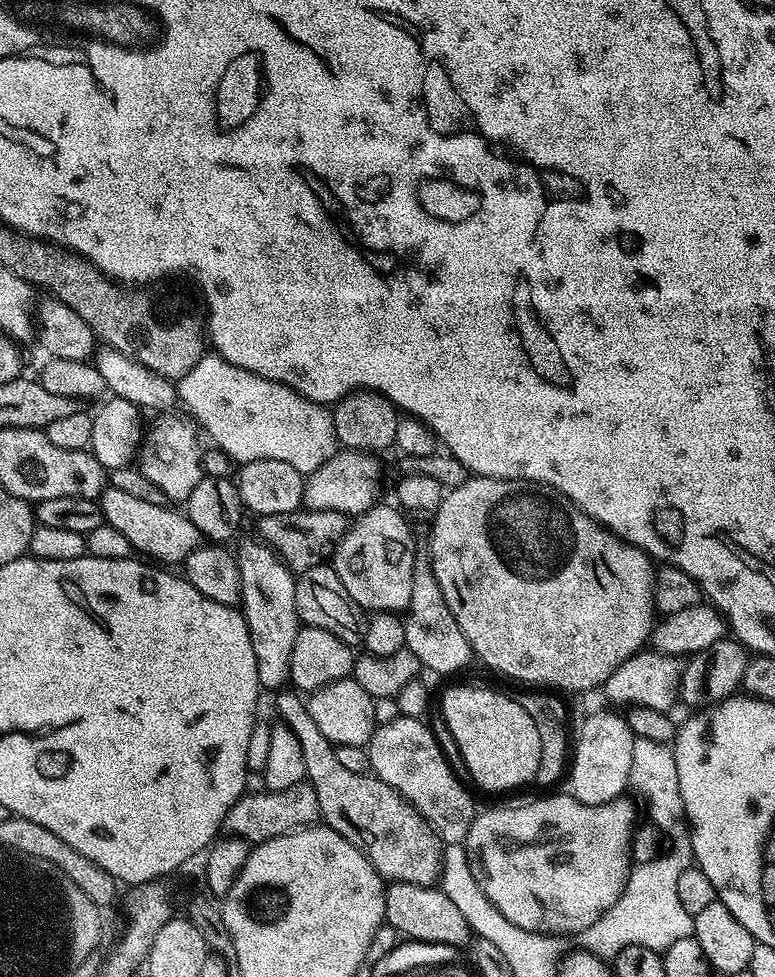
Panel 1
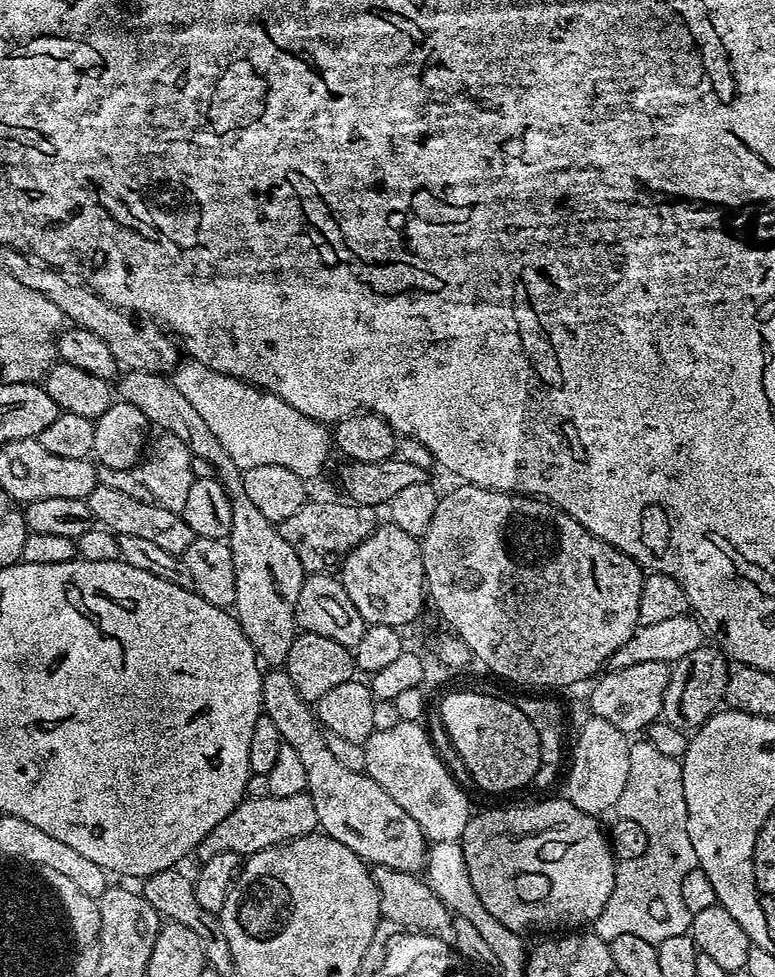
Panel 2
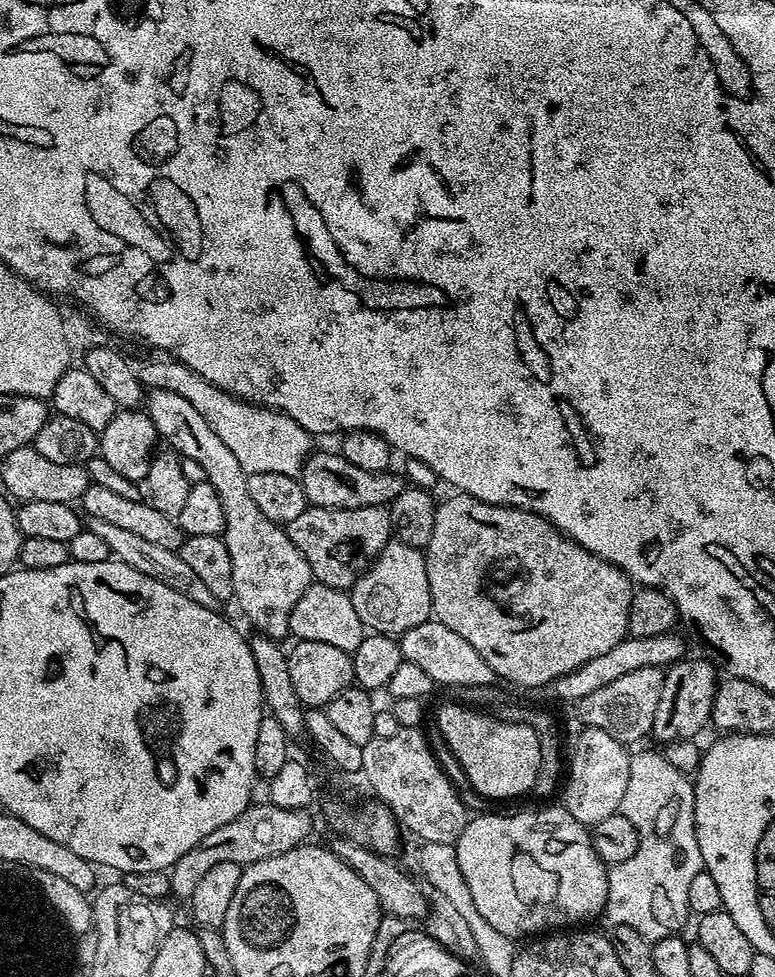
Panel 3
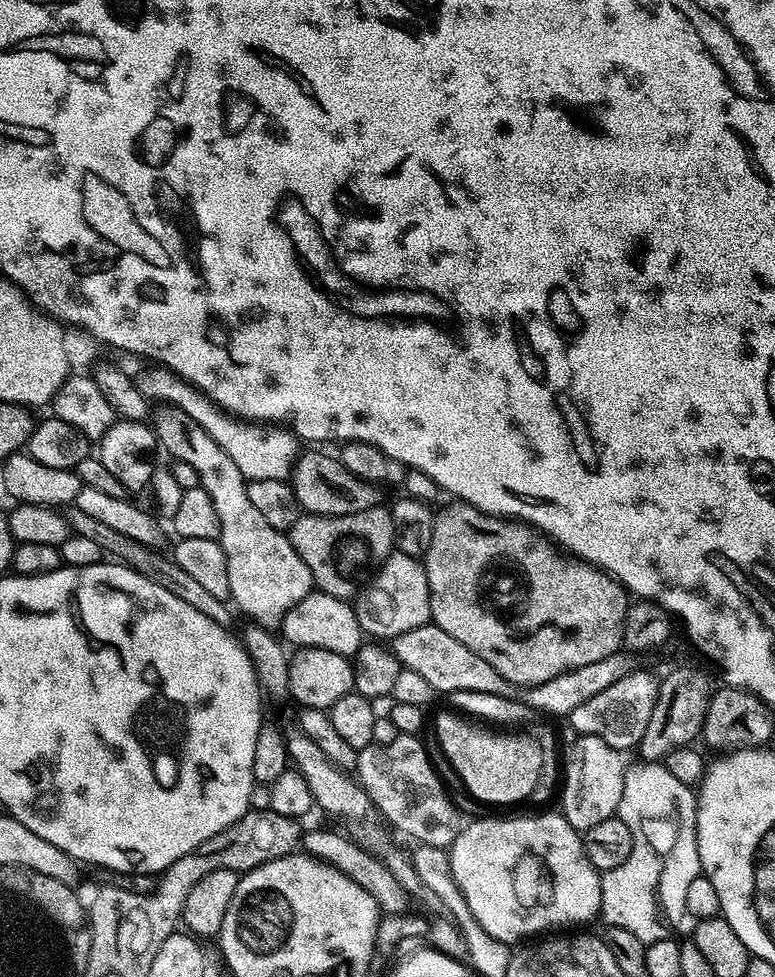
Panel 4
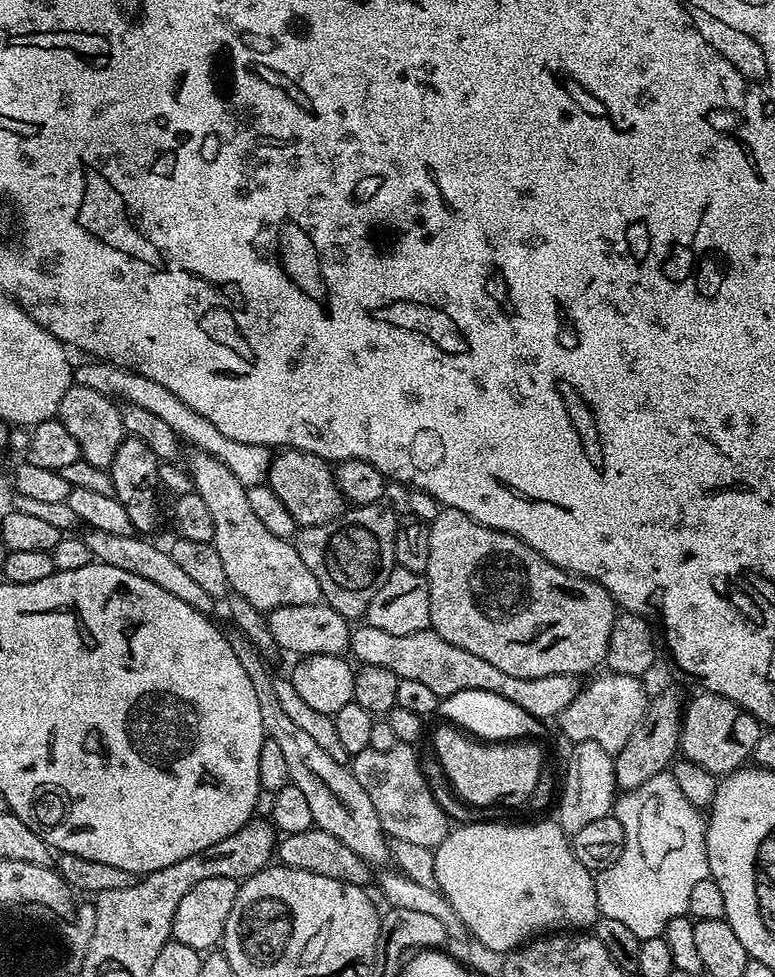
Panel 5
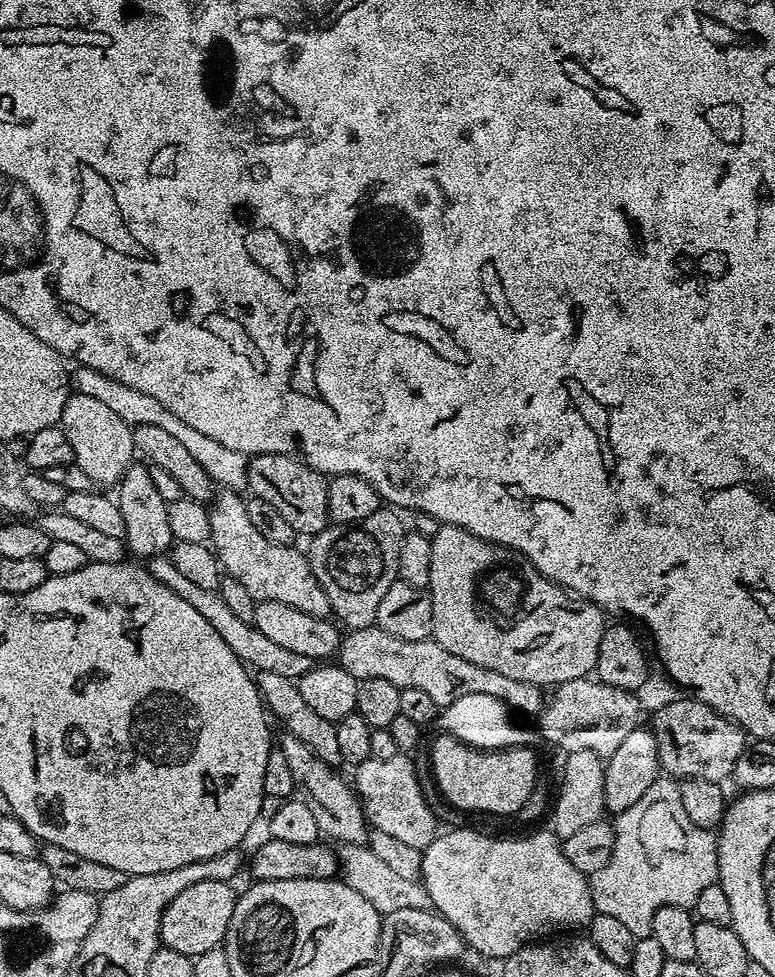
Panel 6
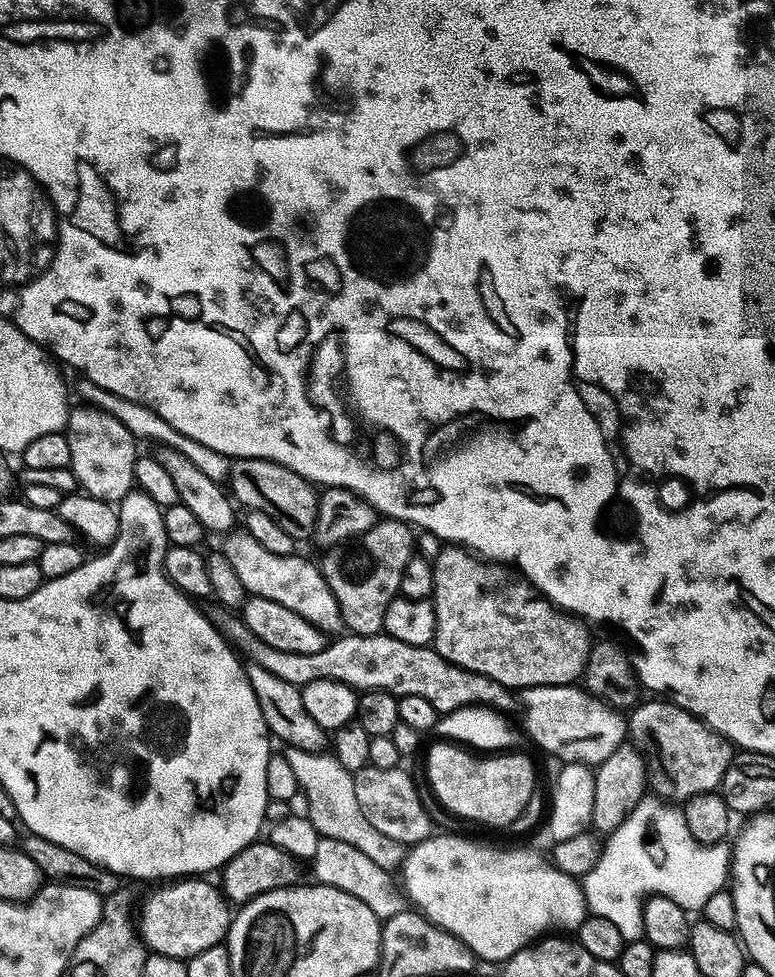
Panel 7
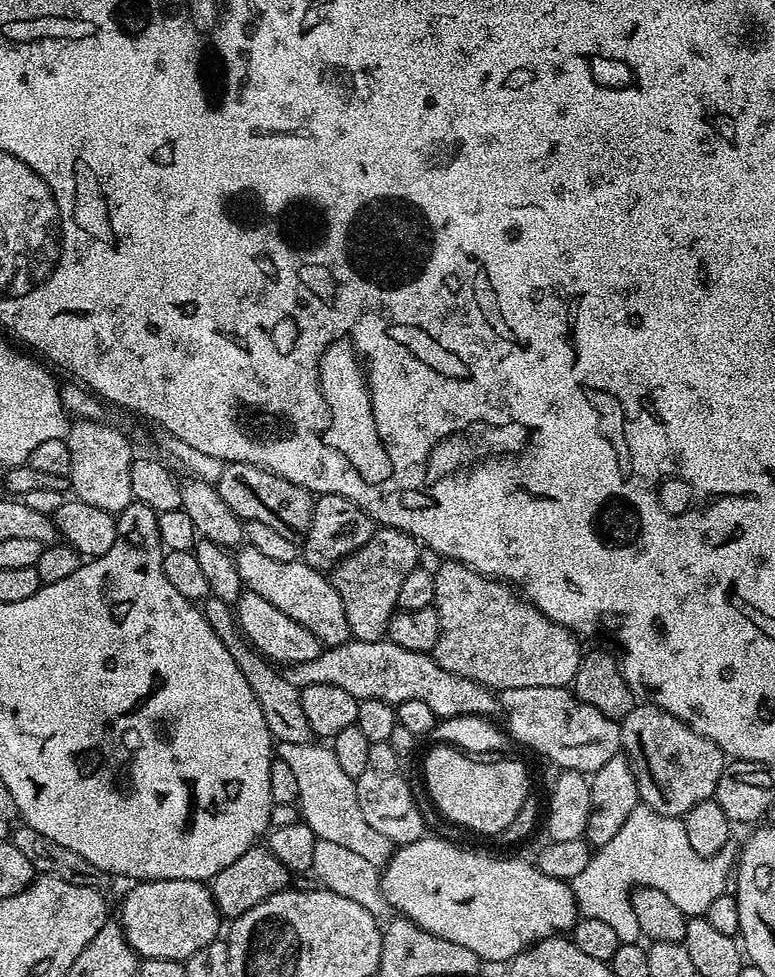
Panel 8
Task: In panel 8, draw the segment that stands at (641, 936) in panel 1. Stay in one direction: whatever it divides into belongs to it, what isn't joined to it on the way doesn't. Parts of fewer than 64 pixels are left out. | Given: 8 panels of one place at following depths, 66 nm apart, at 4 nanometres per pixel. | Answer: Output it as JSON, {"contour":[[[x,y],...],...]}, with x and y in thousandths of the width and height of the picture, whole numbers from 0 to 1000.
{"contour":[[[822,825],[808,837],[806,844],[797,854],[792,854],[787,862],[772,868],[756,886],[756,890],[751,890],[751,895],[746,895],[746,899],[735,903],[735,908],[743,917],[745,930],[754,938],[772,940],[786,946],[792,951],[792,956],[797,956],[803,966],[819,966],[827,961],[821,932],[815,930],[815,914],[822,907],[854,911],[854,915],[859,915],[859,919],[865,919],[865,923],[870,923],[870,927],[875,927],[875,931],[880,931],[884,938],[907,939],[916,923],[921,923],[921,919],[935,916],[938,909],[934,908],[938,905],[941,908],[942,894],[947,888],[947,872],[945,871],[943,867],[938,867],[920,876],[901,874],[901,870],[895,870],[895,866],[890,866],[890,861],[885,859],[881,838],[857,835],[853,831],[845,831],[835,825]]]}

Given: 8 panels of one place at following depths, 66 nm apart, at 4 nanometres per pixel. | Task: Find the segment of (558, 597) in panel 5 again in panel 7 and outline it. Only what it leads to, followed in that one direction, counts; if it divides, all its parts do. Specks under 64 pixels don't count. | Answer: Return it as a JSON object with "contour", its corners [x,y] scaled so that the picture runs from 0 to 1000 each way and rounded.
{"contour":[[[573,559],[557,573],[557,586],[560,604],[555,613],[563,623],[560,662],[570,673],[575,673],[575,678],[627,690],[627,694],[648,698],[648,702],[657,706],[711,700],[742,701],[752,693],[766,658],[766,651],[759,648],[760,640],[750,632],[726,625],[711,614],[702,613],[680,594],[668,592],[657,578],[631,575],[597,559]]]}

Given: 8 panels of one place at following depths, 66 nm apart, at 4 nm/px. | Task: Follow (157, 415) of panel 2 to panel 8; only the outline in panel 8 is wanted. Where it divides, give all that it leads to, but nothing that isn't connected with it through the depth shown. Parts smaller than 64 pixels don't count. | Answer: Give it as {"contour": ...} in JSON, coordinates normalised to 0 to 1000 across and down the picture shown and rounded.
{"contour":[[[310,559],[302,565],[307,588],[312,592],[316,603],[333,612],[343,612],[385,637],[385,641],[395,641],[400,649],[413,654],[414,660],[430,663],[437,659],[446,659],[452,654],[446,624],[441,624],[441,612],[430,600],[427,593],[414,582],[401,581],[391,572],[379,575],[354,575],[354,571],[343,571],[334,563],[319,559]]]}

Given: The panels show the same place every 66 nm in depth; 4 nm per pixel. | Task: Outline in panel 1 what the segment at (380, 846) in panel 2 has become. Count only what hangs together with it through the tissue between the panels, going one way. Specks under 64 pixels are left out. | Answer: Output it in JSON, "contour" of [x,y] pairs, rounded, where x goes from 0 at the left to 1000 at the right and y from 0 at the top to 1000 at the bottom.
{"contour":[[[361,706],[355,712],[356,729],[361,732],[357,734],[379,749],[379,755],[385,755],[385,760],[390,764],[390,780],[395,780],[395,798],[401,802],[405,813],[410,813],[413,839],[422,846],[441,854],[446,862],[462,866],[462,870],[472,873],[475,881],[497,902],[517,901],[525,905],[561,906],[568,899],[570,861],[559,847],[547,840],[545,833],[539,833],[534,824],[520,819],[503,805],[498,805],[498,800],[493,800],[485,794],[475,790],[455,792],[452,788],[444,787],[436,780],[431,763],[415,751],[415,747],[410,747],[410,743],[405,743],[405,735],[400,735],[400,727],[391,711],[377,706]]]}

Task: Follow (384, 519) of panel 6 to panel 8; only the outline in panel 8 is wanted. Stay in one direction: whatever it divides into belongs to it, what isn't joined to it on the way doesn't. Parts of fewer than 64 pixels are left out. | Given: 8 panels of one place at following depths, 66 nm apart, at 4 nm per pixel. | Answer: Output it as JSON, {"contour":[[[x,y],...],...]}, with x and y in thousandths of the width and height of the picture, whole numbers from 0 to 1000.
{"contour":[[[490,538],[481,544],[472,559],[454,565],[427,582],[426,593],[441,612],[453,654],[472,657],[497,654],[503,633],[512,625],[514,604],[519,604],[524,588],[541,578],[543,562],[537,550],[512,540]]]}

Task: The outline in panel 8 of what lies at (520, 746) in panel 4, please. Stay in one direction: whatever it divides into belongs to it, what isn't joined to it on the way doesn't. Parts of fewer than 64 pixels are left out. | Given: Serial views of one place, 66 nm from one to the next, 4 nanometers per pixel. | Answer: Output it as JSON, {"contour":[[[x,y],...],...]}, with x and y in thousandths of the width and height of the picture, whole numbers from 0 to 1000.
{"contour":[[[557,764],[547,778],[547,802],[563,827],[578,839],[635,856],[649,853],[684,814],[681,790],[671,778],[615,776],[582,764]]]}

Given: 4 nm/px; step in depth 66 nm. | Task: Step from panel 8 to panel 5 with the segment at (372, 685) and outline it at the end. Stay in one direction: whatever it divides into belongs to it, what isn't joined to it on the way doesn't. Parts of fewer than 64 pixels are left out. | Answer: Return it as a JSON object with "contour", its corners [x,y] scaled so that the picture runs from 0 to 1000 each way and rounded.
{"contour":[[[470,637],[454,643],[452,667],[465,675],[466,681],[495,683],[515,695],[545,698],[569,714],[591,710],[591,706],[632,706],[632,710],[648,710],[648,714],[663,719],[663,723],[674,723],[679,731],[689,731],[689,735],[703,739],[716,738],[725,727],[741,719],[751,703],[745,693],[730,690],[710,690],[705,694],[663,694],[663,690],[652,690],[649,686],[643,686],[643,682],[617,673],[617,669],[606,669],[606,665],[596,665],[575,657],[556,645],[534,649],[498,649],[498,645],[488,645]]]}

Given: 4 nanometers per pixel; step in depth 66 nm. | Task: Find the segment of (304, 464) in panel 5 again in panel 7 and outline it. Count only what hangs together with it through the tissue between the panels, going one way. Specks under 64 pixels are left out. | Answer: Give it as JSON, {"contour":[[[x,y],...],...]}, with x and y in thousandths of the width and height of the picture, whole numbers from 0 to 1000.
{"contour":[[[305,469],[298,472],[292,495],[301,513],[311,521],[326,520],[338,522],[338,526],[348,526],[348,530],[385,555],[404,548],[413,510],[405,496],[379,481],[338,469]]]}

